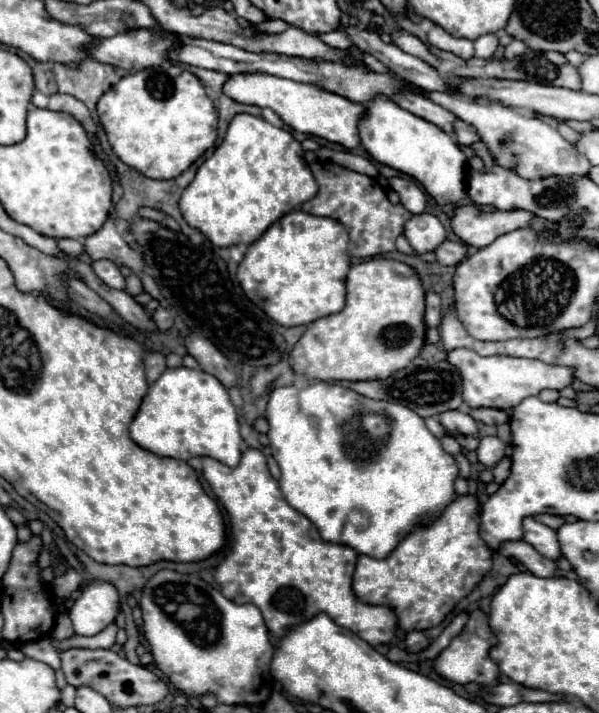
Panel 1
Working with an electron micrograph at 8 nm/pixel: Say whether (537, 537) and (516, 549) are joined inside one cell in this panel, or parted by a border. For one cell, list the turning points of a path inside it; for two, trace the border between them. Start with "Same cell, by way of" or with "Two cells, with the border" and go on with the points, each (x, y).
Two cells, with the border (523, 539), (531, 544), (541, 556), (555, 561)

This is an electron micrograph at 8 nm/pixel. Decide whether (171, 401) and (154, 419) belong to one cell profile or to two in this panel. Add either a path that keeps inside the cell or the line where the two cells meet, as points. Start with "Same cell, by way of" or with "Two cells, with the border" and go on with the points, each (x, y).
Same cell, by way of (165, 412)

